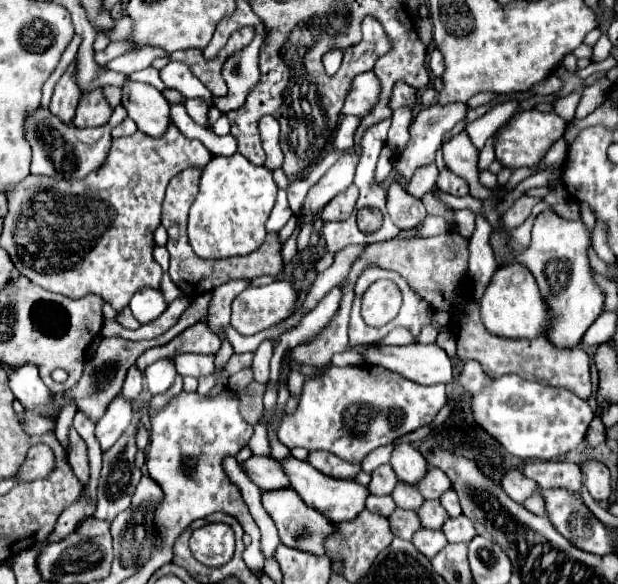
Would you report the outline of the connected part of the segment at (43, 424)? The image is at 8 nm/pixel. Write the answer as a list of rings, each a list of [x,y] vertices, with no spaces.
[[[24,413],[26,419],[22,423],[22,429],[30,435],[40,435],[40,433],[48,433],[48,431],[54,431],[54,421],[44,417],[44,415],[38,415],[38,413]]]

